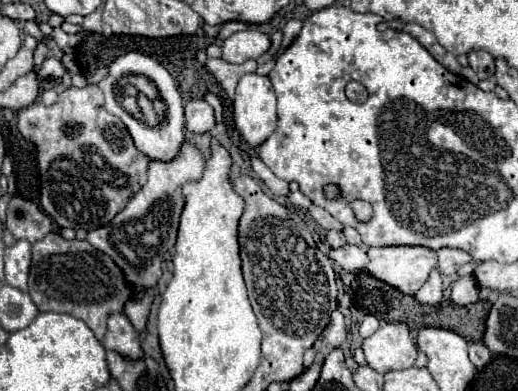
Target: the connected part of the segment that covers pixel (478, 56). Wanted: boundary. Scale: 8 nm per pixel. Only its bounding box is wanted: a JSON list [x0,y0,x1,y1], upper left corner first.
[469,51,495,79]

